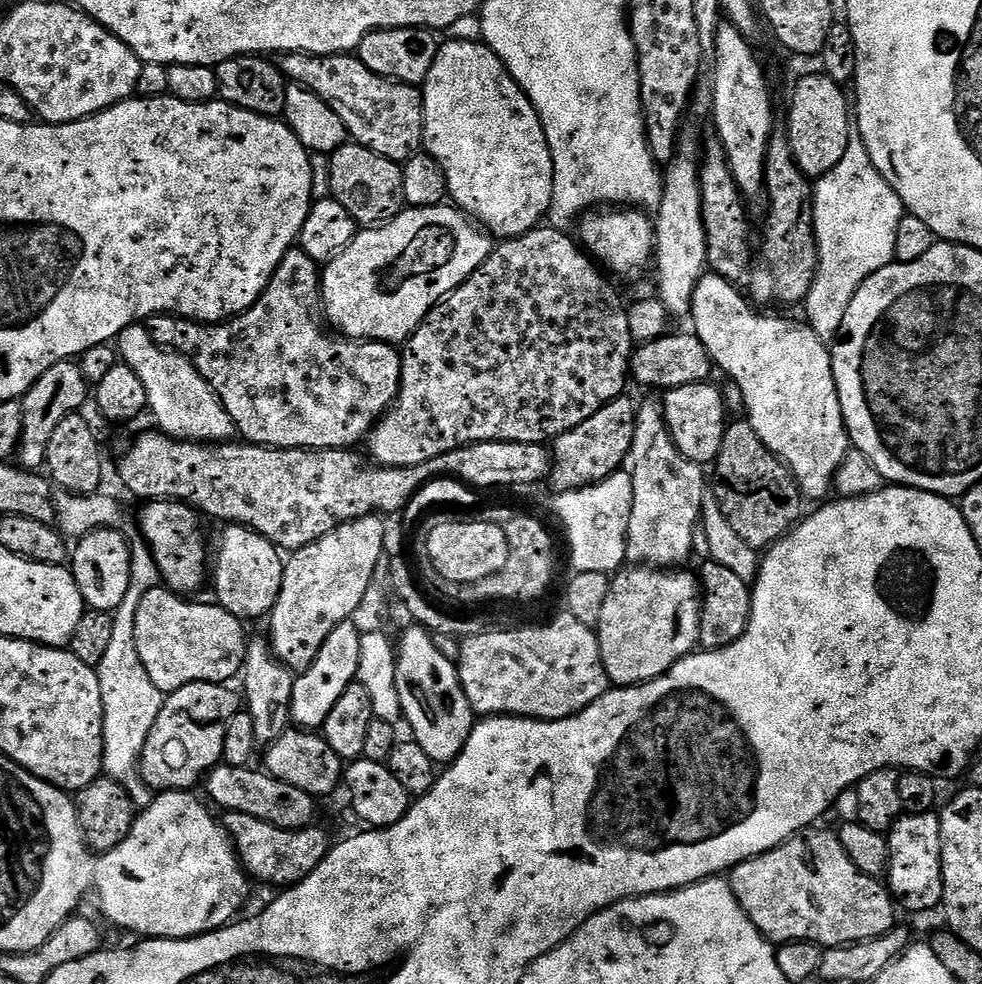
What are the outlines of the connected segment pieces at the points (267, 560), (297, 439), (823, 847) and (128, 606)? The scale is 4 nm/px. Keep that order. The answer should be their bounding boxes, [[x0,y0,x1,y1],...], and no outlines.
[[210,524,285,622],[146,246,401,449],[730,827,897,948],[96,532,166,810]]

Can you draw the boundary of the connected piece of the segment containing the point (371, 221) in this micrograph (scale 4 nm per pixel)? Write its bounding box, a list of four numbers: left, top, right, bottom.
[328,142,406,226]

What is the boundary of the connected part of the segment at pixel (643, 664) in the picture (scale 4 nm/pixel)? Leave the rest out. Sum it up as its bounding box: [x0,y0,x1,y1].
[594,566,702,685]

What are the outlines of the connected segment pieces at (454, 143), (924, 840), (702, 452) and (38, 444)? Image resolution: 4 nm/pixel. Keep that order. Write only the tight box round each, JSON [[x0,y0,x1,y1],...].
[[423,39,554,237],[886,811,944,909],[663,382,726,466],[18,360,90,470]]

